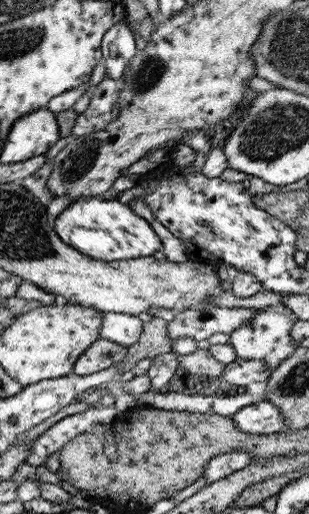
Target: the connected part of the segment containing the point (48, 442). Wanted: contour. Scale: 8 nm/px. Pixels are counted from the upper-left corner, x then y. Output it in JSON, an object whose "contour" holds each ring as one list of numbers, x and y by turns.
{"contour":[[98,405,98,407,65,417,39,435,37,439,33,439,33,447,29,449,27,461,31,465,45,463,49,455,60,451,73,437,90,431,96,423,111,423,114,419,114,413,114,406,103,407]]}

